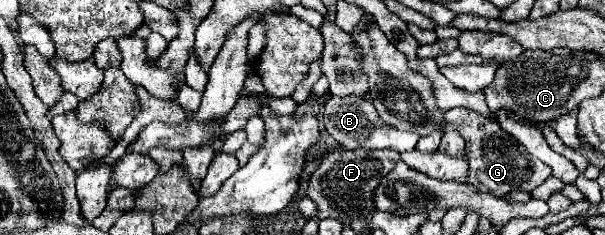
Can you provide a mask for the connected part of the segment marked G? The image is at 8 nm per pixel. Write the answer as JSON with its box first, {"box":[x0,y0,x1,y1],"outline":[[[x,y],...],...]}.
{"box":[443,107,551,197],"outline":[[[453,107],[443,113],[445,129],[459,131],[459,135],[467,141],[467,159],[469,159],[469,183],[481,193],[493,193],[495,197],[503,197],[513,189],[533,191],[539,187],[549,175],[551,169],[543,165],[537,157],[529,155],[525,147],[507,135],[493,117],[481,117],[477,111],[469,111],[465,107]]]}

